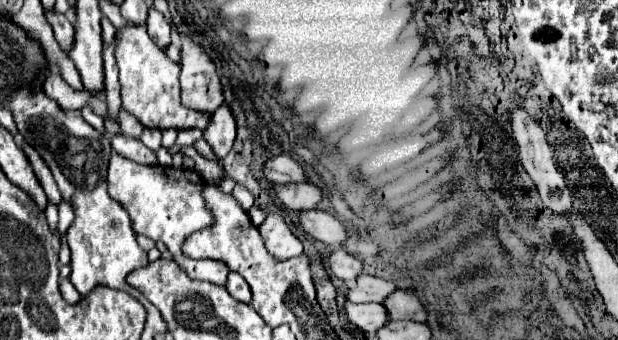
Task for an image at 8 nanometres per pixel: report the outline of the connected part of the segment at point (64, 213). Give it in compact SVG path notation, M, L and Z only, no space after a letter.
M61 202L61 204L59 204L59 226L57 226L57 232L61 234L61 238L65 236L67 228L69 228L71 222L73 222L73 218L75 218L75 214L73 214L71 204L69 204L69 202Z

